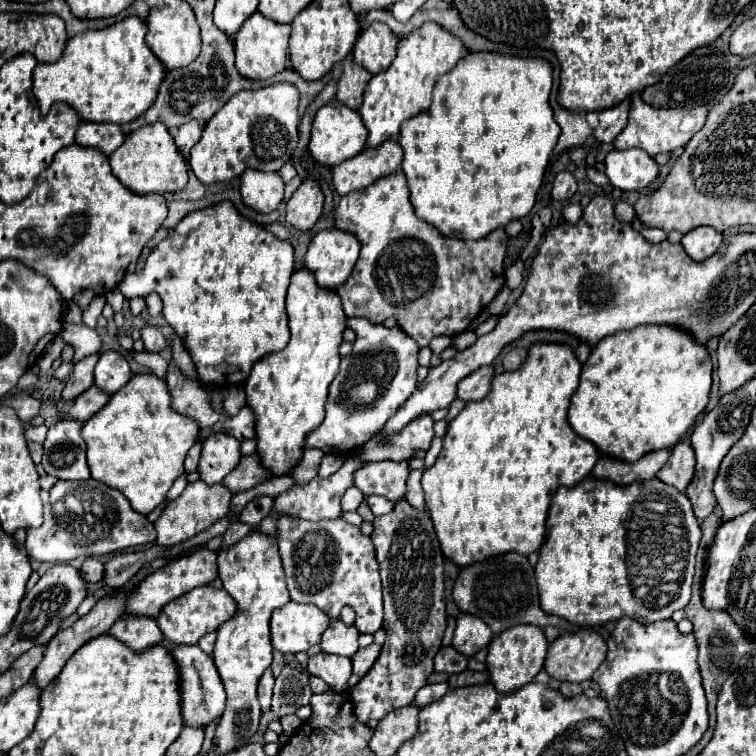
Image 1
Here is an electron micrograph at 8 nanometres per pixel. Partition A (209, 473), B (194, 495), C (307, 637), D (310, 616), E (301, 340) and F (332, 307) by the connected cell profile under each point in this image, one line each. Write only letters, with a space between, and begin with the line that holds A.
A
B
C D
E F

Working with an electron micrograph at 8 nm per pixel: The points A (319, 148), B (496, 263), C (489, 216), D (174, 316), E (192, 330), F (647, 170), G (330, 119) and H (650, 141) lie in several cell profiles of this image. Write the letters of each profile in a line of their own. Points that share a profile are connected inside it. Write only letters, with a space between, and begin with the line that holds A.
A G
B
C
D E
F
H

